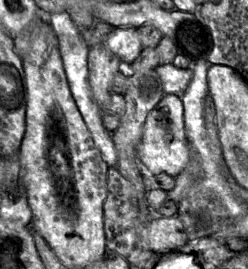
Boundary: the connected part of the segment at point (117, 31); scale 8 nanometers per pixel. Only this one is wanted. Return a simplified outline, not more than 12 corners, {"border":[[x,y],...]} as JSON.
{"border":[[113,27],[104,45],[125,66],[143,48],[137,30]]}

